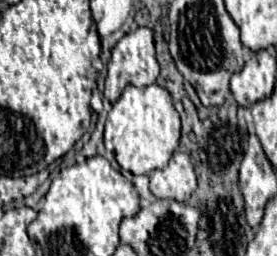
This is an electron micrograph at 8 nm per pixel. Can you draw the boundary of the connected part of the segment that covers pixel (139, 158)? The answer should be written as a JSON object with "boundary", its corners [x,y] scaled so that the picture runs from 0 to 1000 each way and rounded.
{"boundary":[[[567,328],[516,344],[458,336],[386,453],[375,563],[383,578],[408,578],[415,625],[444,664],[473,680],[538,680],[567,656],[596,656],[617,602],[646,570],[650,523],[650,453],[625,422],[617,367],[596,344]]]}

